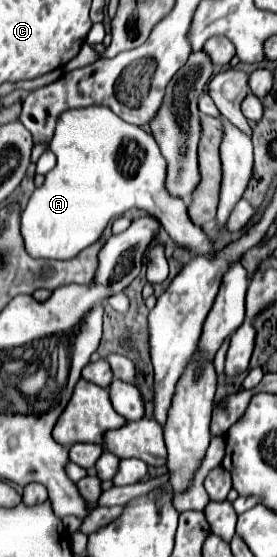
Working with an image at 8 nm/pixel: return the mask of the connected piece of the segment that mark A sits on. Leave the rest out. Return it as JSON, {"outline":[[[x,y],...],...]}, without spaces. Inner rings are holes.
{"outline":[[[102,106],[66,110],[56,122],[50,150],[56,154],[56,166],[46,174],[44,184],[34,190],[28,206],[22,212],[22,236],[26,242],[26,252],[32,258],[70,260],[78,256],[84,248],[92,246],[102,236],[112,218],[118,218],[132,208],[156,216],[178,246],[184,246],[208,258],[210,254],[214,254],[208,236],[202,232],[200,226],[190,222],[186,202],[182,198],[172,198],[172,194],[166,190],[166,160],[162,158],[154,136],[144,132],[140,126],[124,122],[110,108]]]}

